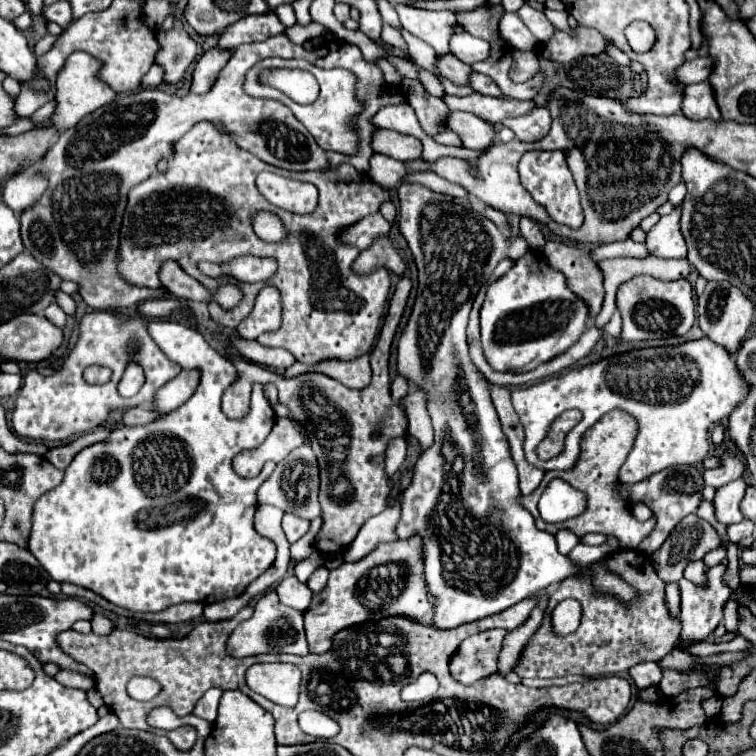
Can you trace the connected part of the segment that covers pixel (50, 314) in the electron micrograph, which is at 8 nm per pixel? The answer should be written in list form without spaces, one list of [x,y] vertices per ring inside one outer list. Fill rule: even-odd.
[[[50,304],[50,306],[44,310],[44,316],[46,316],[52,324],[56,324],[58,328],[62,328],[64,322],[66,322],[66,314],[64,314],[64,310],[62,310],[58,304]]]

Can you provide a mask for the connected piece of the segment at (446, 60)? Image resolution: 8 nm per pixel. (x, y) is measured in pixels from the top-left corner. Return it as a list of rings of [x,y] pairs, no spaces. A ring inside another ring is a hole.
[[[442,54],[442,56],[436,56],[436,68],[438,72],[448,78],[450,82],[454,84],[468,84],[468,74],[470,74],[470,66],[460,62],[456,56],[452,54]]]

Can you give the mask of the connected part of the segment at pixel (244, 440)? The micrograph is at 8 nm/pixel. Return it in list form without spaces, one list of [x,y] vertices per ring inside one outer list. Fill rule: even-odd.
[[[150,320],[148,322],[148,330],[150,330],[150,336],[154,338],[154,342],[160,346],[160,350],[170,358],[174,360],[176,364],[180,364],[182,368],[198,368],[202,372],[202,378],[200,378],[200,386],[198,390],[194,392],[194,396],[182,404],[180,408],[176,408],[174,412],[168,412],[164,414],[162,418],[158,418],[156,422],[152,424],[146,424],[146,426],[134,426],[134,428],[128,428],[128,426],[118,426],[116,430],[112,430],[112,434],[106,438],[106,442],[98,442],[94,446],[86,446],[86,450],[80,450],[72,464],[66,468],[66,474],[64,474],[64,480],[60,486],[56,486],[54,490],[46,492],[44,496],[38,498],[38,502],[34,504],[34,516],[32,516],[32,532],[30,532],[30,542],[28,542],[28,548],[30,552],[34,554],[34,558],[42,564],[42,568],[50,574],[52,580],[56,582],[70,582],[70,584],[76,584],[76,586],[84,586],[84,588],[90,588],[94,590],[96,594],[100,594],[102,598],[106,598],[108,602],[116,604],[116,606],[122,606],[122,608],[128,608],[128,610],[136,610],[136,612],[160,612],[172,604],[182,604],[182,602],[202,602],[202,604],[212,604],[212,602],[220,602],[220,600],[228,600],[228,598],[236,598],[238,594],[242,594],[250,582],[254,582],[262,572],[268,570],[268,566],[274,562],[274,542],[270,542],[268,538],[264,538],[262,534],[256,532],[254,528],[254,512],[256,512],[256,506],[258,506],[258,500],[256,500],[256,490],[258,486],[272,474],[274,470],[274,462],[266,462],[260,470],[260,474],[256,478],[242,478],[234,472],[232,468],[232,458],[244,450],[256,450],[264,440],[266,436],[270,434],[272,426],[274,426],[274,410],[270,408],[270,404],[266,402],[264,394],[262,394],[262,384],[252,384],[252,404],[250,404],[250,412],[248,416],[244,416],[242,420],[228,420],[220,408],[220,398],[224,394],[224,390],[228,386],[232,386],[236,380],[238,380],[238,372],[234,368],[234,364],[226,358],[222,358],[206,340],[200,332],[194,332],[190,330],[188,326],[184,324],[178,324],[178,322],[170,322],[170,320]],[[140,446],[142,446],[142,478],[140,478],[140,470],[138,470],[138,456],[136,452],[140,452]]]

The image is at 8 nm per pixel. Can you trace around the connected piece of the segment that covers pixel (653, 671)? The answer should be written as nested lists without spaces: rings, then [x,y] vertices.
[[[638,662],[628,670],[628,674],[634,680],[636,688],[644,690],[650,686],[658,686],[662,678],[662,668],[656,662]]]

